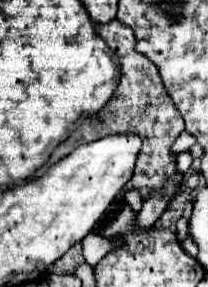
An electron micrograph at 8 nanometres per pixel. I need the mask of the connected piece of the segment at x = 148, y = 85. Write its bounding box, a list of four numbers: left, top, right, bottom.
[33,19,185,197]

